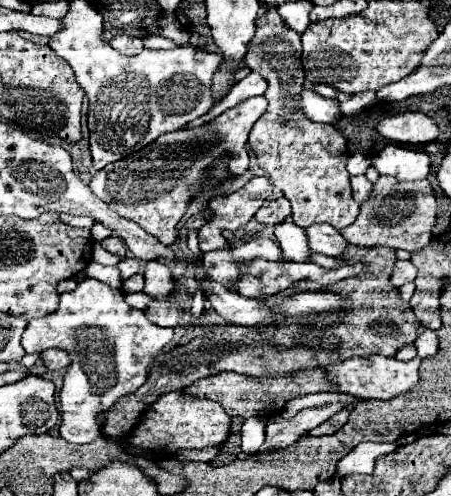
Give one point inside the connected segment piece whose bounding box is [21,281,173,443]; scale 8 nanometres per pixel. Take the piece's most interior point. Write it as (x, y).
(110, 344)

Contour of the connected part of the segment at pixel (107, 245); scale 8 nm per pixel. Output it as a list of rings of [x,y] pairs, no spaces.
[[[109,237],[109,239],[101,241],[101,247],[105,251],[113,253],[113,255],[119,255],[119,257],[125,257],[125,253],[127,253],[127,247],[125,247],[125,243],[119,237]]]

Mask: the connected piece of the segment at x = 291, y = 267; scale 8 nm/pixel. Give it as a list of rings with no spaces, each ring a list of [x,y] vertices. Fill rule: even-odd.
[[[255,259],[249,263],[247,267],[247,273],[239,279],[237,283],[237,293],[243,295],[243,297],[249,297],[249,299],[265,299],[265,297],[271,297],[283,289],[287,289],[289,285],[301,281],[301,279],[309,279],[309,281],[315,281],[315,283],[321,283],[321,285],[333,285],[345,277],[351,277],[351,275],[357,275],[361,273],[365,267],[361,265],[345,265],[345,267],[337,267],[337,269],[323,269],[315,263],[273,263],[273,261],[263,261],[263,259]]]

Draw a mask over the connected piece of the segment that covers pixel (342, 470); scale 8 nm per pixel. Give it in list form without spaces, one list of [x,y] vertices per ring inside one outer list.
[[[361,443],[339,461],[339,465],[337,465],[339,477],[345,477],[349,473],[367,473],[369,475],[375,459],[379,455],[387,455],[395,449],[397,449],[397,443]]]

